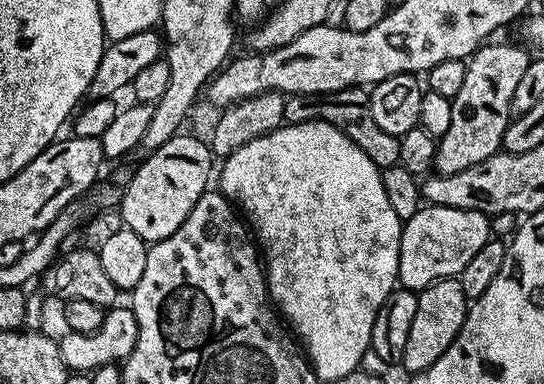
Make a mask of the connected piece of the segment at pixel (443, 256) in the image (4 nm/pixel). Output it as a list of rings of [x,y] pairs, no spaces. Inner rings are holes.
[[[421,206],[414,217],[403,220],[398,253],[398,283],[401,288],[417,293],[438,279],[458,277],[470,257],[482,249],[490,238],[490,219],[480,211]]]

